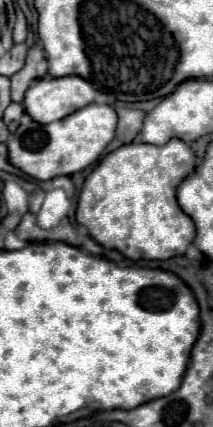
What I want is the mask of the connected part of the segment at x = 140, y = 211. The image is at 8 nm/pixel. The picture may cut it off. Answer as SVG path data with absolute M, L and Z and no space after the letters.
M171 139L167 145L155 147L149 143L129 143L111 153L107 153L99 165L85 179L79 193L77 223L87 227L89 235L107 249L117 249L125 257L139 259L171 259L183 255L195 239L195 225L189 215L185 215L177 203L177 187L195 169L195 153L181 139Z

